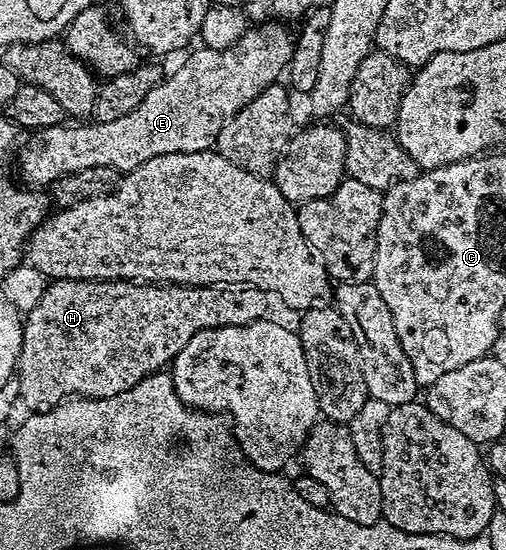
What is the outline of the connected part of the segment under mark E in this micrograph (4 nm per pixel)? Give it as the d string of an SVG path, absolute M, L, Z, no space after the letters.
M264 23L249 28L238 43L225 49L197 47L181 63L180 70L155 85L130 115L113 121L63 124L39 130L36 141L30 142L28 149L19 150L19 172L21 169L36 184L33 186L48 187L59 177L86 171L86 167L131 171L158 155L212 149L225 123L263 89L277 84L279 77L276 76L287 70L294 41L284 34L284 29L280 23Z

